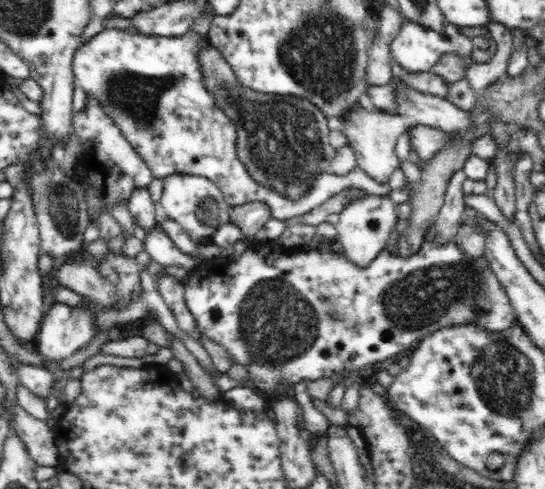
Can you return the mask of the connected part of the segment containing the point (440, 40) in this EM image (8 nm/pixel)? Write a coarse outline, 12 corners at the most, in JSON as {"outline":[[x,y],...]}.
{"outline":[[404,18],[391,54],[406,73],[430,72],[448,52],[476,63],[478,42],[459,26],[425,29]]}

